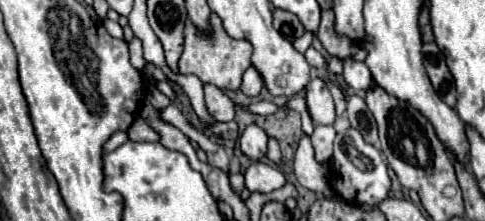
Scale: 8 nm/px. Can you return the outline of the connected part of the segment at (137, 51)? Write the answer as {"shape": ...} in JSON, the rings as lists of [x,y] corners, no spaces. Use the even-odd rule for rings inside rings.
{"shape":[[[133,38],[133,40],[129,42],[129,56],[131,56],[131,64],[133,64],[133,68],[143,70],[145,60],[143,60],[143,50],[141,50],[141,40]]]}

